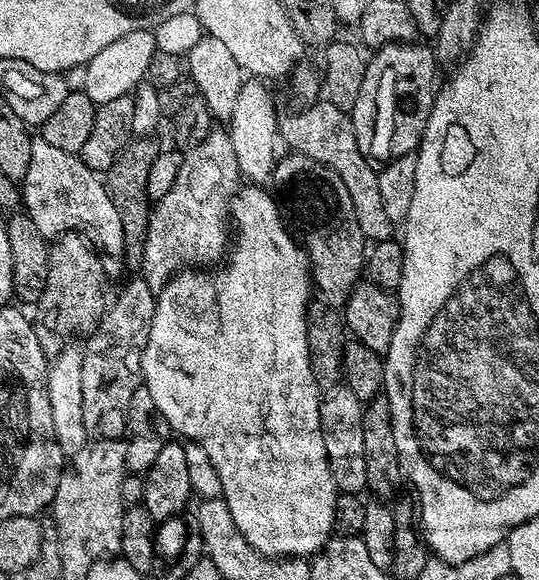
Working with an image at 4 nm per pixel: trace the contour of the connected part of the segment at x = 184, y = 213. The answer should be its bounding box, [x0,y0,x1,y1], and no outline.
[140,127,242,293]

